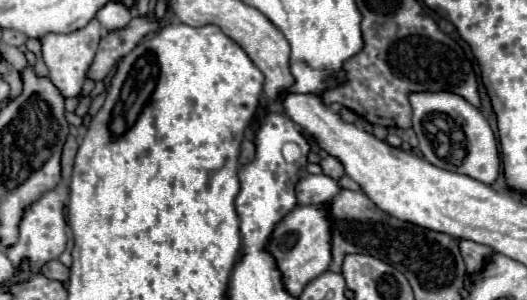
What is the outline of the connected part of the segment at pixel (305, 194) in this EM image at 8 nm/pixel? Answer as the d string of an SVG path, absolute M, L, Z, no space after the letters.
M317 174L317 176L301 176L299 182L295 184L295 196L297 196L297 206L317 206L323 204L325 200L333 198L341 188L337 186L337 180Z

